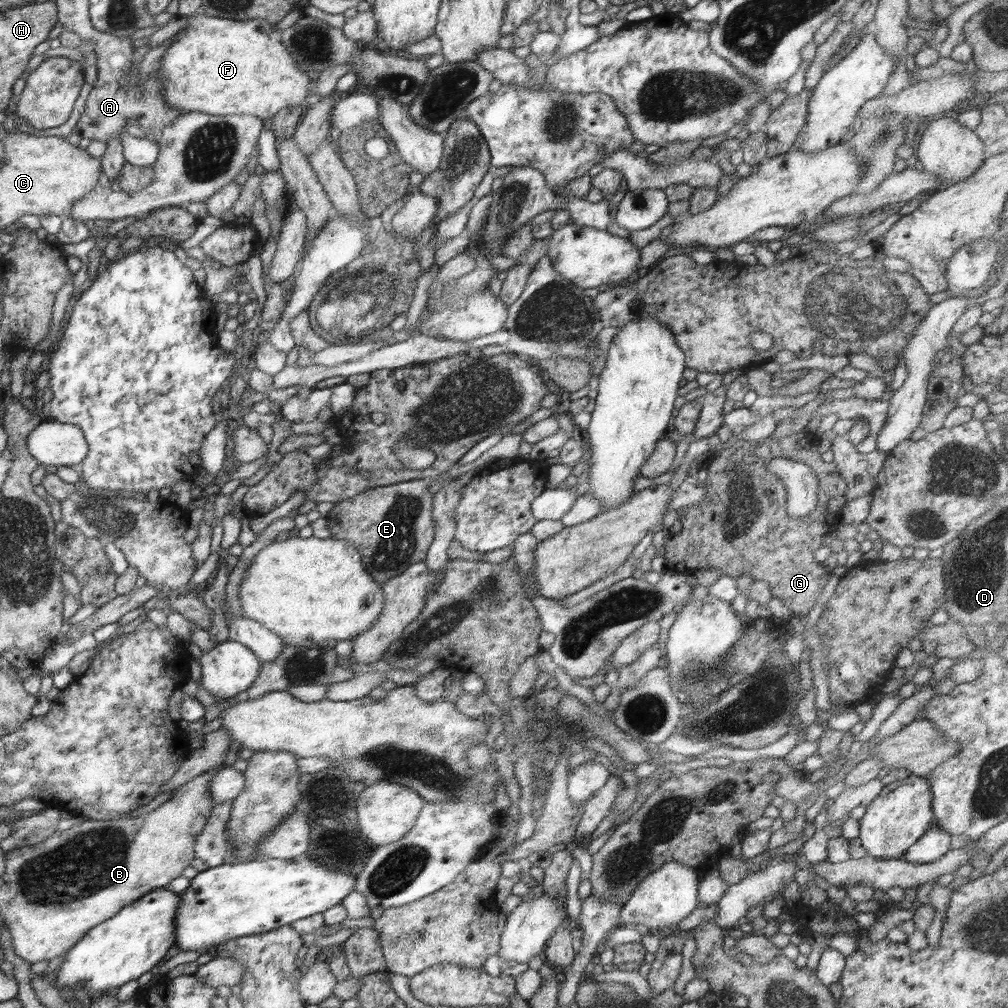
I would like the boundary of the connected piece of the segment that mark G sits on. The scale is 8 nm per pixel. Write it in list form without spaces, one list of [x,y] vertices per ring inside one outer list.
[[[800,431],[798,433],[793,433],[789,436],[782,437],[778,440],[772,440],[771,436],[765,439],[760,439],[758,441],[738,441],[732,447],[728,449],[724,449],[722,453],[714,458],[714,460],[710,460],[710,464],[707,467],[707,478],[704,482],[704,494],[706,497],[702,501],[700,501],[695,506],[690,506],[687,508],[683,508],[678,510],[678,516],[680,522],[682,522],[682,530],[678,532],[676,535],[672,535],[669,537],[668,542],[665,544],[666,552],[664,552],[664,559],[666,559],[666,567],[670,571],[676,571],[679,573],[685,573],[686,575],[693,573],[694,571],[710,571],[710,569],[718,569],[721,572],[721,576],[728,575],[735,578],[742,576],[743,573],[750,574],[753,580],[764,580],[764,582],[768,582],[770,584],[770,592],[772,592],[773,596],[782,600],[784,606],[789,608],[789,610],[794,614],[794,617],[802,616],[807,617],[812,610],[812,607],[817,603],[818,598],[823,590],[824,586],[826,586],[826,582],[831,573],[830,570],[826,569],[822,563],[818,563],[814,558],[814,552],[822,546],[824,541],[824,536],[827,534],[833,533],[837,530],[837,526],[840,524],[839,515],[832,514],[828,511],[828,507],[826,510],[826,506],[818,506],[818,508],[814,509],[814,512],[806,517],[790,517],[786,514],[787,510],[787,490],[786,486],[784,486],[784,482],[776,475],[770,473],[770,471],[765,467],[765,464],[772,460],[772,458],[778,457],[786,457],[791,458],[792,460],[798,462],[805,462],[809,464],[811,467],[813,466],[834,466],[832,462],[825,462],[819,451],[819,443],[821,439],[819,438],[817,433],[811,433]]]

